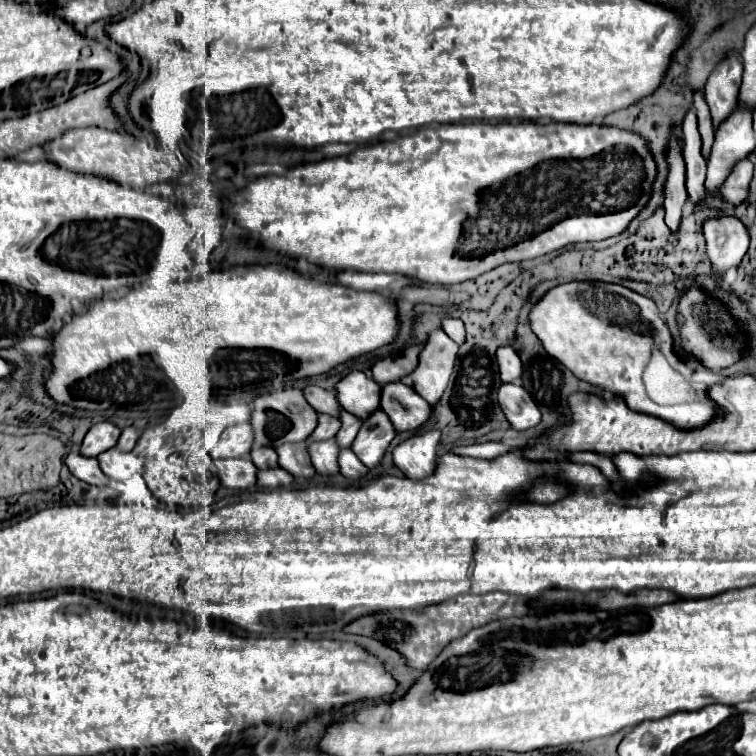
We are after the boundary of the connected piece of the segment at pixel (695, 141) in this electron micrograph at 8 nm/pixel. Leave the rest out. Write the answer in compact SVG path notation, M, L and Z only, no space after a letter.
M690 111L684 119L684 147L682 157L686 163L686 189L690 203L702 203L706 197L704 181L706 181L706 161L700 155L700 133L696 127L696 113Z

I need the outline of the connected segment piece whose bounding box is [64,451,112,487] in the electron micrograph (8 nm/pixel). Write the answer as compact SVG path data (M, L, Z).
M72 451L64 463L66 463L66 467L70 469L70 473L74 477L78 477L80 481L84 481L88 485L102 487L102 485L110 485L112 483L112 479L108 479L108 475L104 475L104 471L100 471L98 459L82 457L78 451Z

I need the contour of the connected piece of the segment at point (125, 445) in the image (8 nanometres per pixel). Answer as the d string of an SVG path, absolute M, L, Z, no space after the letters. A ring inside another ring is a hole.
M124 427L116 447L118 447L120 451L132 451L134 445L136 445L136 441L138 441L138 431L136 431L134 427Z

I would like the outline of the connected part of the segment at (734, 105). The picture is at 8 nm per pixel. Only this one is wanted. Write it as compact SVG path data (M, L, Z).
M728 55L714 73L710 75L704 87L704 99L712 113L714 131L718 131L718 123L724 123L728 115L738 109L738 91L742 83L742 65L734 55Z

